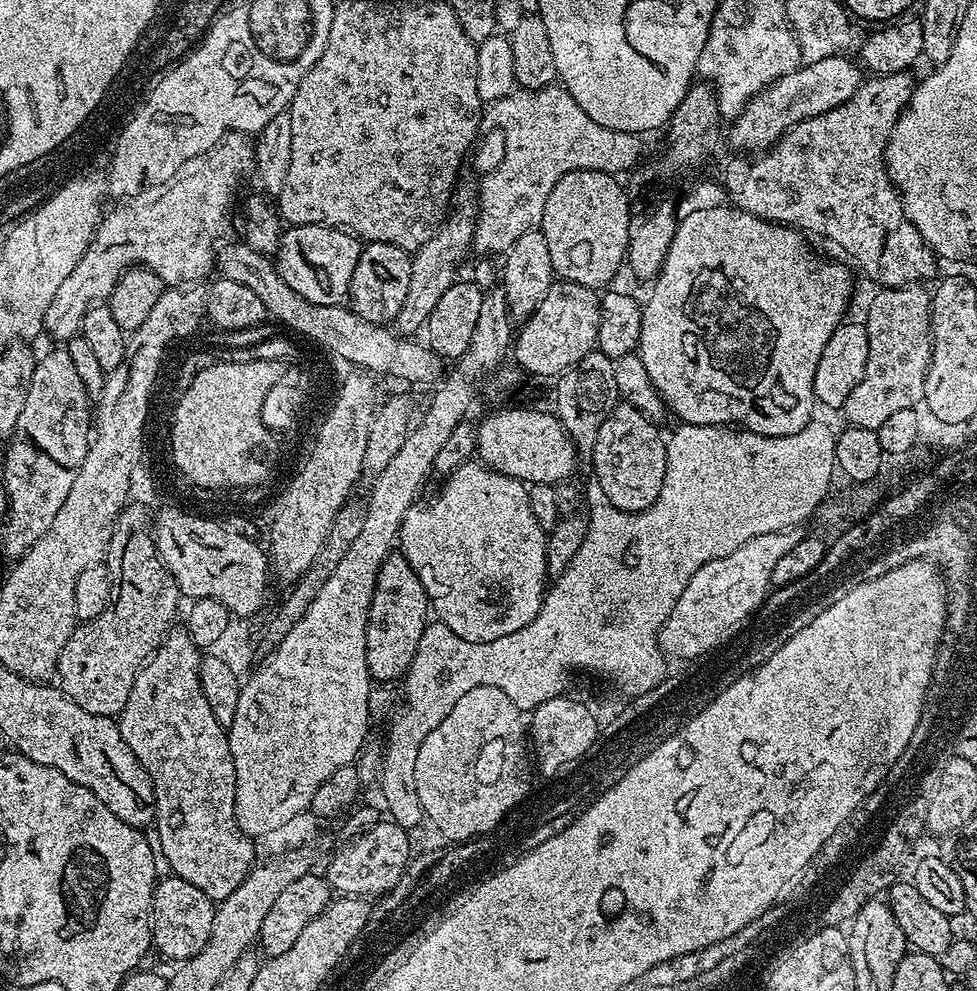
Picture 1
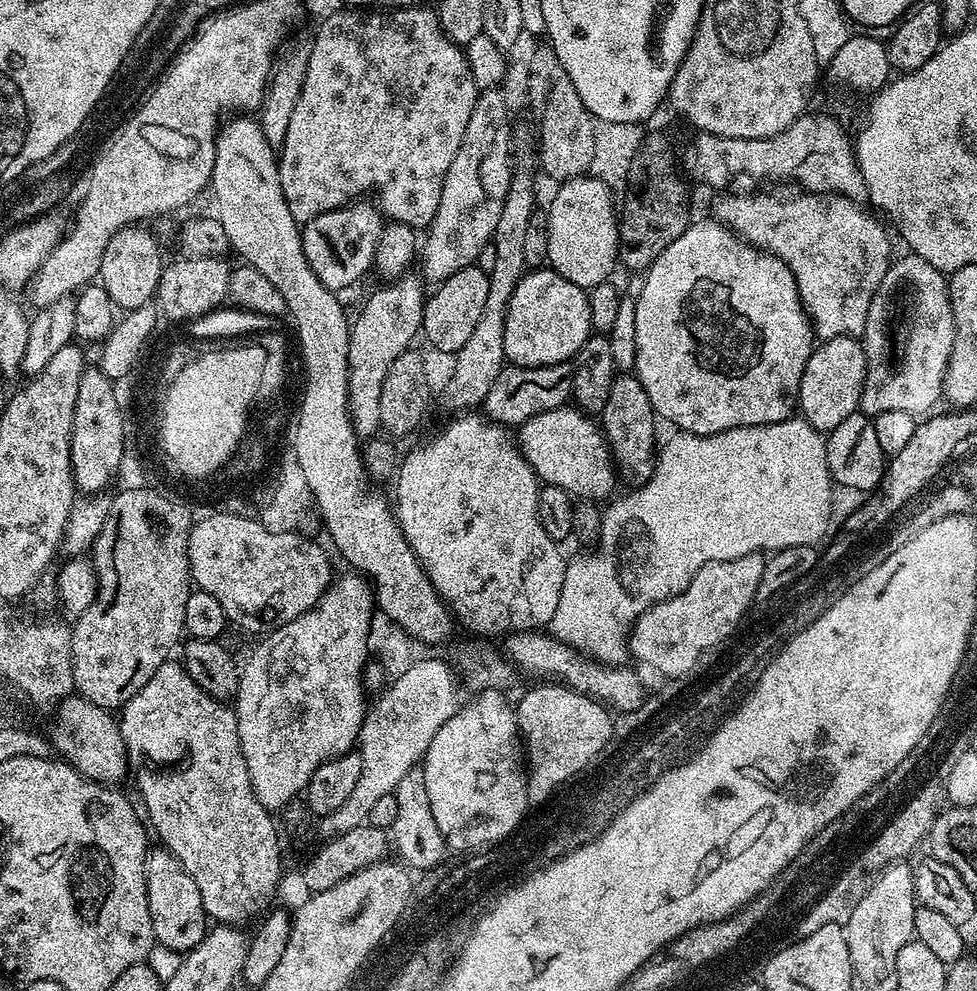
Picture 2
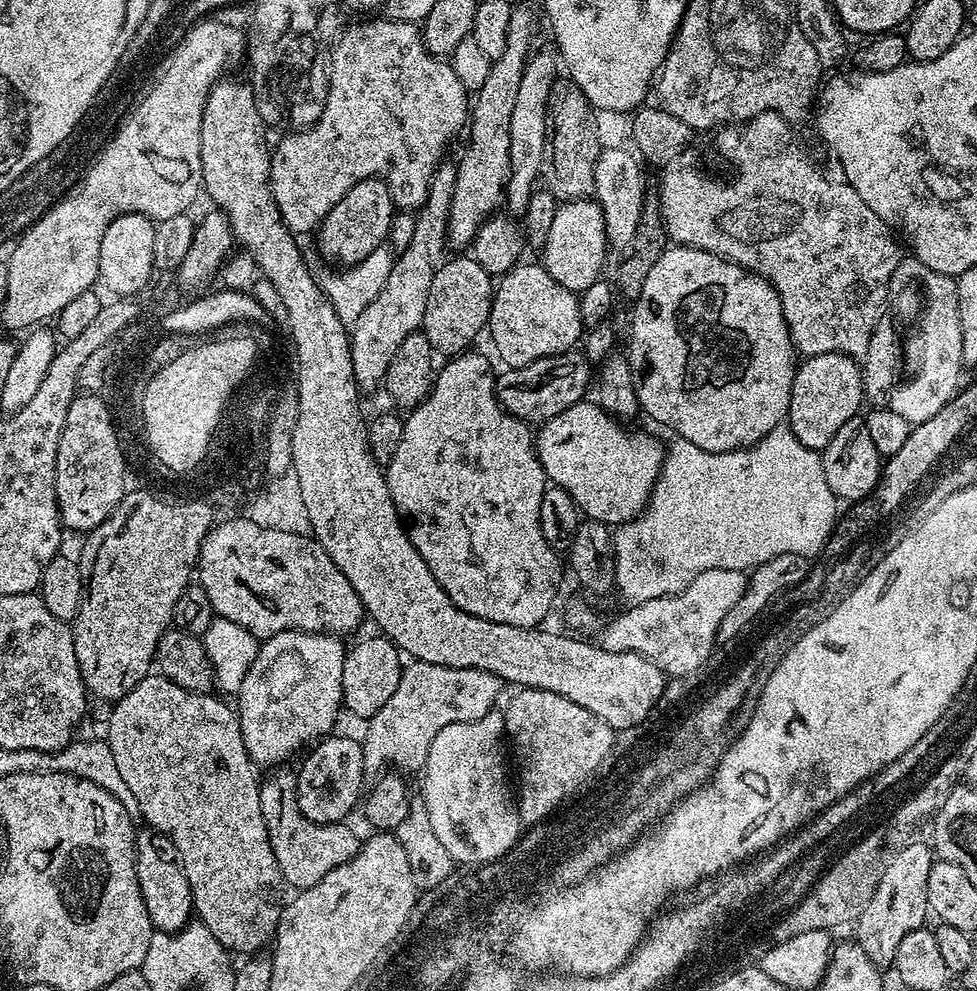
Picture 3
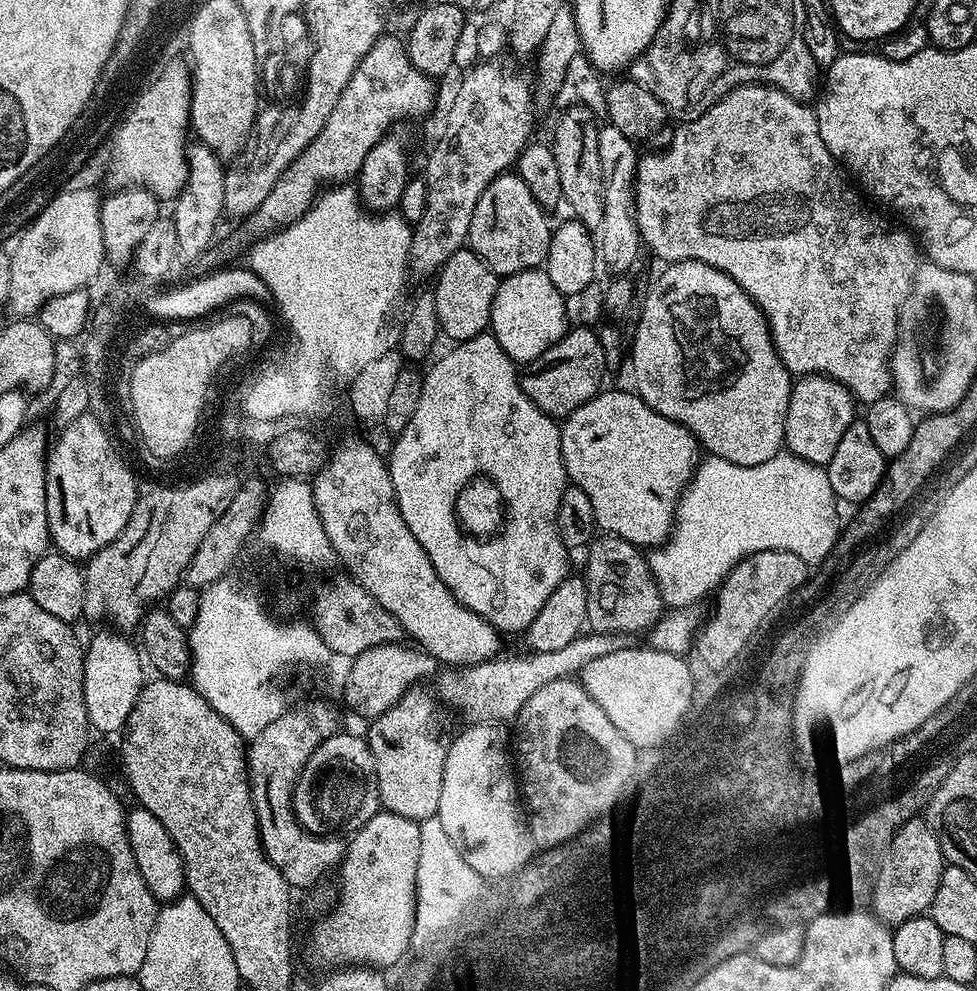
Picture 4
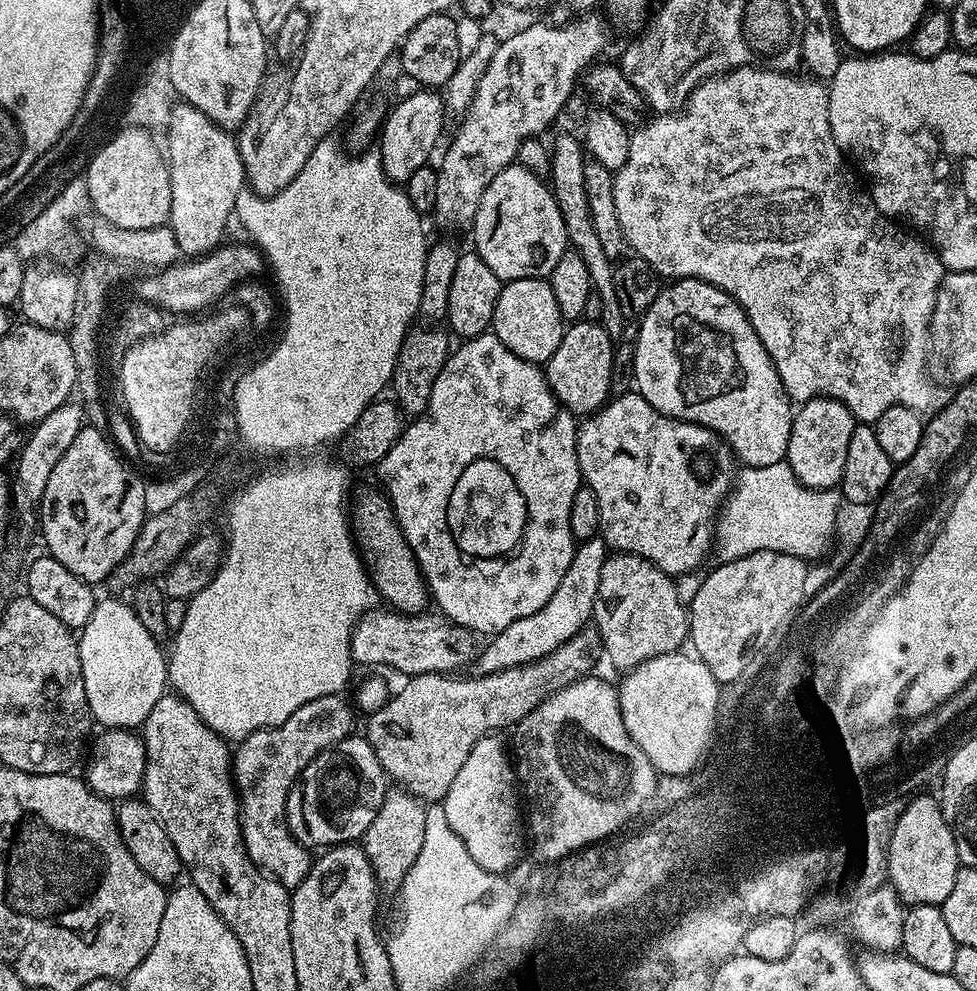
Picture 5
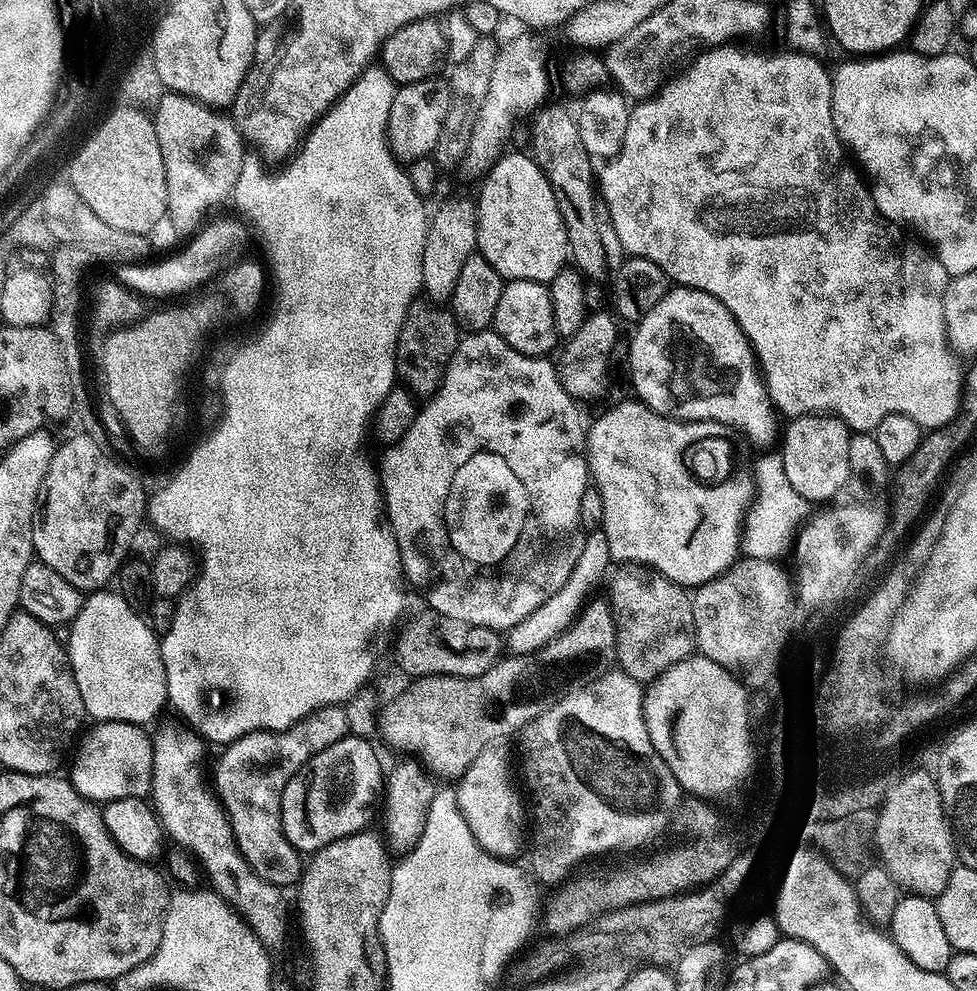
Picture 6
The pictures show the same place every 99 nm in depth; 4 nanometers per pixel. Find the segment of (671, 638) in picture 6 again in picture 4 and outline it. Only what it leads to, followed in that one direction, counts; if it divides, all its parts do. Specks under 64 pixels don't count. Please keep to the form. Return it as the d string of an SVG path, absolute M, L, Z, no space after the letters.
M607 534L595 541L592 550L594 564L590 580L594 585L594 608L601 612L603 631L617 634L647 633L666 608L662 589L652 574L649 557L643 556L640 553L643 551L637 545Z

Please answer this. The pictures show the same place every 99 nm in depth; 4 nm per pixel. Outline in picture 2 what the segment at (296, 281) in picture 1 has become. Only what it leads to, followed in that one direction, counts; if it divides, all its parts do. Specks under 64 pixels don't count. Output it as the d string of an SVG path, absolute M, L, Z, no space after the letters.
M360 198L343 208L335 208L326 214L318 214L303 225L300 233L302 250L308 259L308 265L314 274L327 287L333 290L348 288L364 276L364 271L371 269L376 262L376 247L382 227L382 213L375 203L367 204L367 199Z

